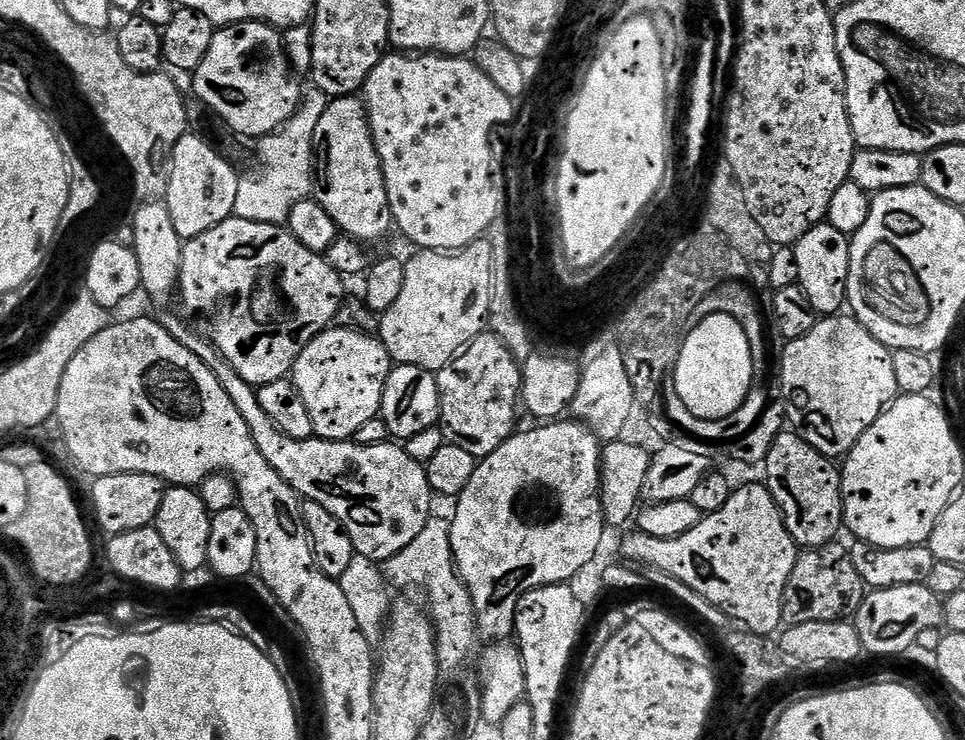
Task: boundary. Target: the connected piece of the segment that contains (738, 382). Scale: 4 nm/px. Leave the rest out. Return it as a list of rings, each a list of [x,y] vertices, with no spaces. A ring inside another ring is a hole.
[[[729,314],[707,316],[687,329],[674,369],[678,398],[700,420],[726,420],[743,406],[746,394],[754,387],[750,342],[746,331]]]

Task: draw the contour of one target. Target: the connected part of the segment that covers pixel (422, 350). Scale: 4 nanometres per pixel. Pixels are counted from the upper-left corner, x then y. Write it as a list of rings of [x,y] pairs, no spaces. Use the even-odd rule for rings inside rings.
[[[486,238],[475,240],[468,248],[461,248],[458,252],[430,252],[420,250],[415,253],[417,256],[407,257],[404,269],[406,270],[406,283],[402,286],[402,295],[396,299],[394,306],[386,310],[380,316],[380,330],[378,339],[386,346],[388,353],[392,355],[396,364],[409,364],[425,368],[427,372],[437,373],[445,368],[455,356],[460,355],[477,336],[485,331],[488,324],[488,311],[490,310],[490,294],[492,293],[492,247]]]

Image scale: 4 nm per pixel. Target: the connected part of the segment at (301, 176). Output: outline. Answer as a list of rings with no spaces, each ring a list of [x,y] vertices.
[[[309,87],[309,92],[307,89],[303,93],[296,113],[277,132],[259,137],[256,156],[260,159],[260,169],[257,172],[245,171],[241,175],[238,199],[234,201],[235,219],[283,225],[293,206],[312,196],[314,126],[318,126],[318,118],[322,118],[322,110],[326,110],[329,99],[316,87]]]

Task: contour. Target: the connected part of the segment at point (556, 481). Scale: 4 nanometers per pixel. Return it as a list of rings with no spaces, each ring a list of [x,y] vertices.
[[[560,418],[555,422],[544,422],[538,427],[541,428],[532,428],[529,432],[517,431],[509,440],[502,442],[502,446],[498,446],[498,450],[494,450],[494,454],[483,457],[477,463],[474,470],[474,478],[470,478],[470,483],[467,484],[466,490],[462,490],[462,494],[455,501],[456,513],[450,516],[450,546],[453,550],[456,572],[460,576],[462,583],[468,588],[475,612],[476,627],[481,637],[507,637],[504,635],[507,632],[509,635],[513,631],[515,607],[518,605],[518,600],[528,591],[532,591],[535,588],[545,587],[547,584],[564,584],[571,581],[571,576],[578,575],[595,558],[596,551],[599,550],[600,543],[604,540],[604,532],[606,533],[604,511],[600,501],[600,454],[602,441],[586,425],[572,418]]]

